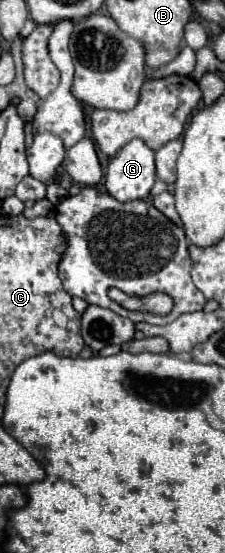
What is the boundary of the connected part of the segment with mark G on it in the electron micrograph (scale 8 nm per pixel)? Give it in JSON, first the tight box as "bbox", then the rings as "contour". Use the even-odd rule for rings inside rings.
{"bbox":[106,139,154,203],"contour":[[[140,139],[124,145],[106,167],[106,191],[122,203],[146,199],[154,181],[154,151]]]}

